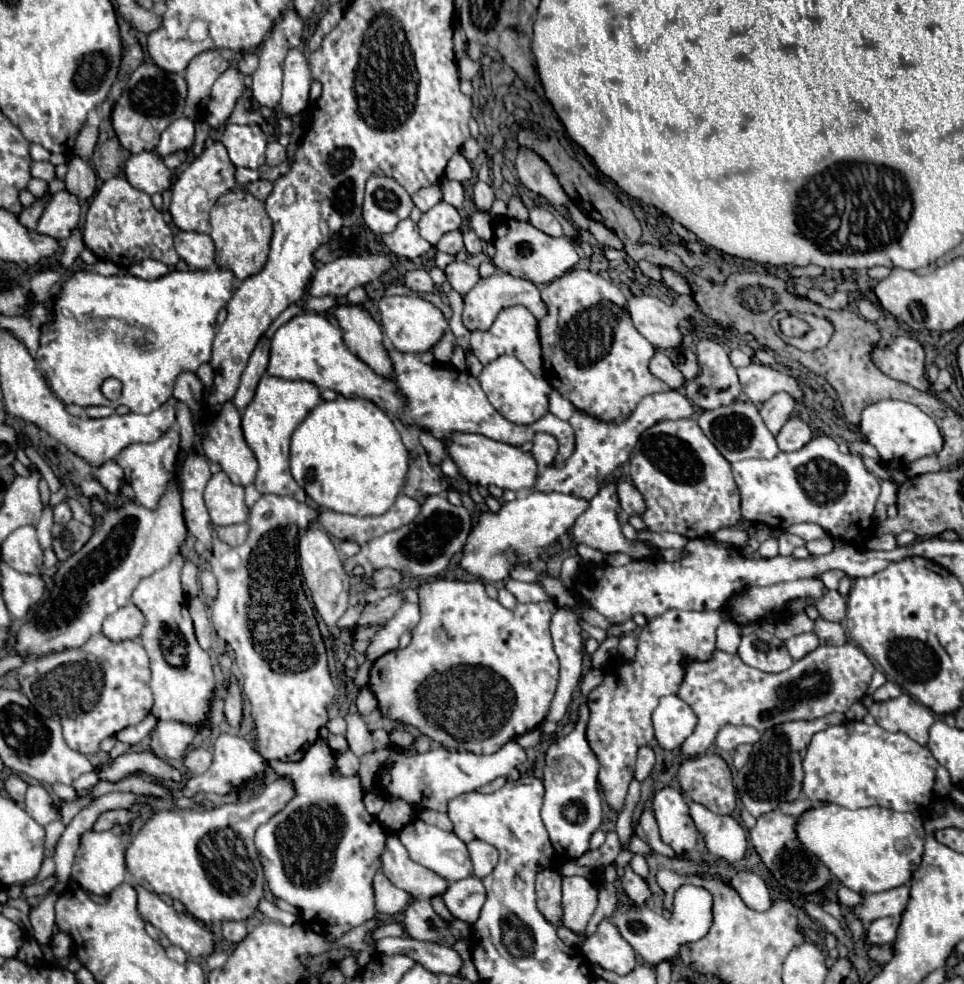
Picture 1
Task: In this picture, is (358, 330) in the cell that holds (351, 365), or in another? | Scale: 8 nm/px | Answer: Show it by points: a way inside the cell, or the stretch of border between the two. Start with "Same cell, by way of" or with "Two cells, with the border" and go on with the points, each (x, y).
Two cells, with the border (332, 318), (341, 327), (343, 340), (353, 354), (356, 354), (377, 374), (393, 377), (393, 365), (387, 354), (387, 346)

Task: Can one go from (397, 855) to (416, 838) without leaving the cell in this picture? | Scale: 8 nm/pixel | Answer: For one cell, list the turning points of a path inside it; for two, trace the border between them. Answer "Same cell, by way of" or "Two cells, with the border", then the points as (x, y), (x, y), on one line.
Two cells, with the border (397, 833), (399, 840), (408, 850), (411, 860), (425, 868), (429, 868), (431, 872), (435, 872), (437, 876), (441, 876), (448, 883)

